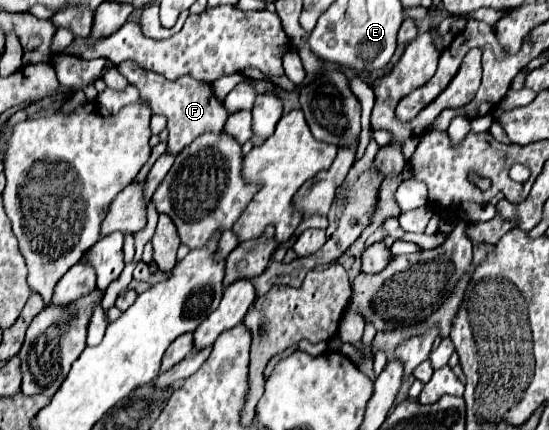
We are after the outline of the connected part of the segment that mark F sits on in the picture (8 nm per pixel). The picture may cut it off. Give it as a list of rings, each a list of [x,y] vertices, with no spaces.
[[[124,61],[118,65],[118,71],[128,79],[128,83],[136,85],[140,91],[142,101],[146,101],[152,109],[152,113],[166,115],[168,119],[168,151],[172,155],[178,155],[186,145],[190,145],[200,133],[206,131],[221,132],[228,119],[229,114],[221,102],[211,92],[209,83],[194,81],[192,77],[180,77],[176,81],[168,81],[158,73],[150,73],[142,69],[134,61]]]

